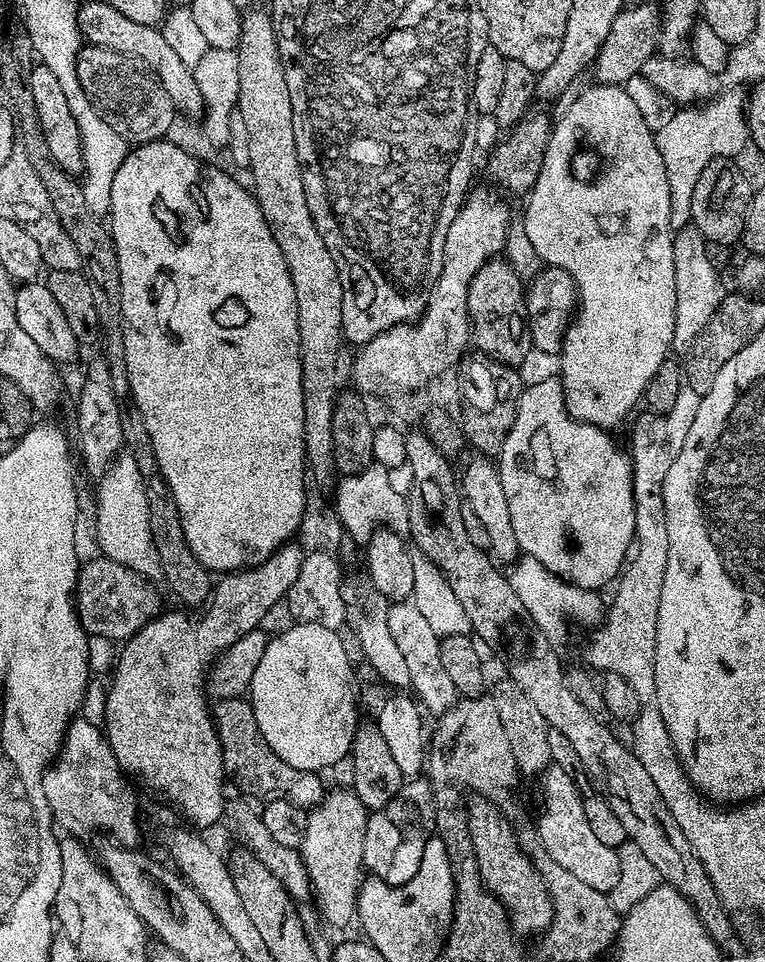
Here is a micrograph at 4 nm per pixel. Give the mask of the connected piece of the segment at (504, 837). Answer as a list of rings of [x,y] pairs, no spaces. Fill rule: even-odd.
[[[473,795],[471,799],[466,804],[468,833],[472,839],[472,852],[480,866],[481,884],[504,905],[513,933],[543,933],[552,921],[552,900],[532,857],[520,844],[517,829],[512,829],[511,822],[500,813],[503,811],[485,796]]]

